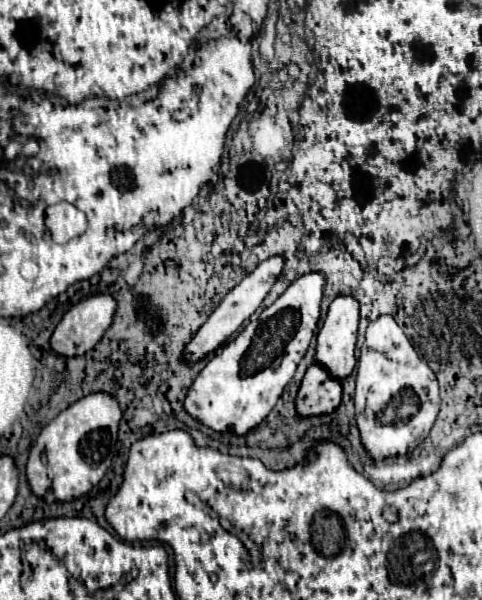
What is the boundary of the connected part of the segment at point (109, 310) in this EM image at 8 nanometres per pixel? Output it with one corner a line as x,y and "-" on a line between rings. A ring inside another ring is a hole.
98,294
98,296
90,296
90,298
82,300
82,302
78,302
76,306
72,306
64,314
60,324
56,326
56,330
54,330
52,338
50,338
50,348
58,356
66,356
66,358
86,354
88,350
92,350
100,342
102,334
112,324
114,310
116,310
116,300
110,294

